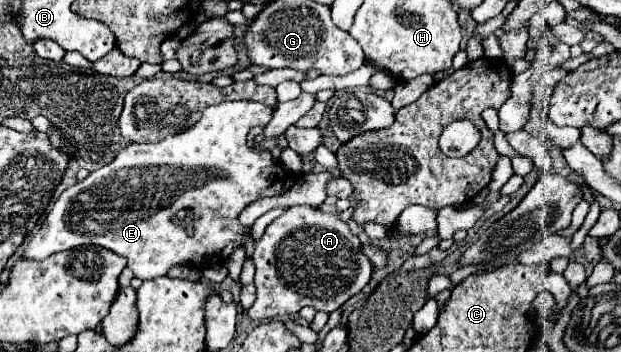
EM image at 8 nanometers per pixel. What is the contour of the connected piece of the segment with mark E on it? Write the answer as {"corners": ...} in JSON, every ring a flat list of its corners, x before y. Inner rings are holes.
{"corners":[[233,101,207,107,203,117,191,129,169,135,159,143,131,143,111,163,89,173,87,179,75,183,55,201,45,223,31,237,25,247,27,259,45,259,51,253,75,249,81,245,103,245,129,261,129,269,139,277,165,275,173,265,209,267,213,263,225,263,235,247,243,245,241,235,249,233,249,227,239,225,237,215,249,203,285,193,295,177,289,175,281,163,273,163,271,153,253,151,247,145,247,133,255,125,267,125,273,111,271,107,255,101],[179,209,193,209,197,215,197,227,193,235,179,225,171,223,171,215]]}

